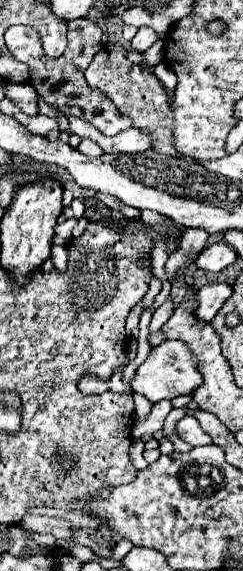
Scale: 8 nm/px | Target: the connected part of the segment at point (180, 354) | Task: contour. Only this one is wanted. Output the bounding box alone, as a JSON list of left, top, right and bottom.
[129,341,203,403]

